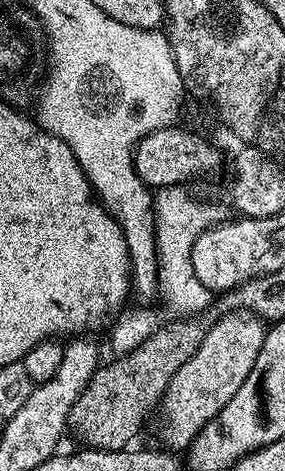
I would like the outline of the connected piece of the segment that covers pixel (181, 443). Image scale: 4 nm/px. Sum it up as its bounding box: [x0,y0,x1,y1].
[163,310,265,454]

